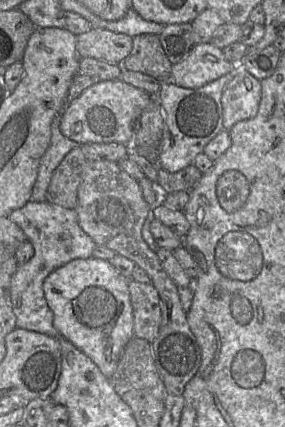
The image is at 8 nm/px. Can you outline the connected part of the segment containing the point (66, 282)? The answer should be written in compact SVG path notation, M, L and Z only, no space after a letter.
M91 257L68 262L49 274L43 283L55 329L89 357L109 380L126 344L134 337L129 280L120 275L109 261Z

